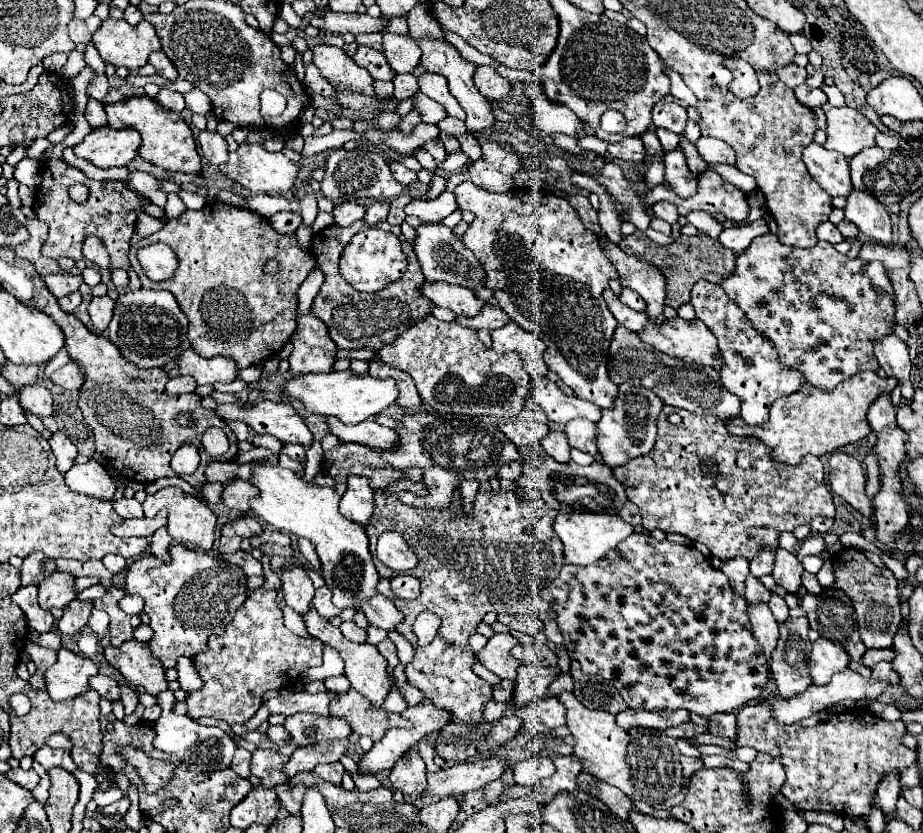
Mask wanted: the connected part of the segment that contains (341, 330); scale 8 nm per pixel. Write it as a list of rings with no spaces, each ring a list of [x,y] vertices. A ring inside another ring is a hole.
[[[357,221],[351,227],[331,225],[331,227],[315,233],[313,239],[311,239],[311,253],[317,261],[317,267],[325,275],[325,283],[321,285],[321,291],[315,297],[311,311],[315,313],[317,319],[321,319],[327,325],[329,335],[339,349],[347,349],[347,351],[351,351],[351,349],[373,349],[373,351],[379,351],[383,345],[393,343],[393,339],[399,333],[403,333],[405,329],[409,329],[411,325],[421,321],[425,315],[429,315],[431,307],[433,307],[433,303],[429,299],[423,299],[423,295],[419,295],[419,287],[425,283],[425,277],[421,273],[421,267],[419,267],[417,257],[413,253],[413,247],[405,241],[400,226],[390,225],[387,221],[378,224],[376,227],[378,226],[384,231],[395,233],[399,237],[409,265],[407,265],[407,271],[399,281],[387,285],[385,289],[381,289],[377,293],[355,291],[339,275],[339,257],[341,257],[345,245],[355,235],[355,227],[359,227],[359,229],[369,227],[365,221]]]

